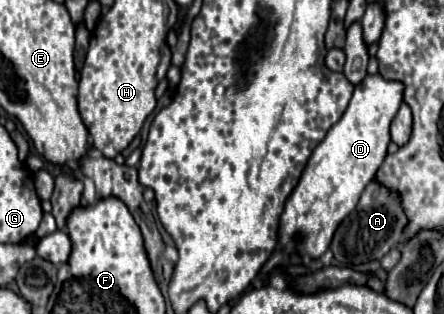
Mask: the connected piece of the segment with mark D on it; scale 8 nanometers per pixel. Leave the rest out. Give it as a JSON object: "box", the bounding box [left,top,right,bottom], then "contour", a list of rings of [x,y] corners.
{"box":[280,73,404,259],"contour":[[[380,73],[368,75],[356,85],[348,109],[314,149],[296,189],[286,201],[286,209],[280,217],[280,243],[288,251],[298,249],[302,255],[316,259],[328,249],[336,227],[354,209],[364,187],[372,181],[386,157],[390,123],[402,99],[404,83],[388,81]]]}

